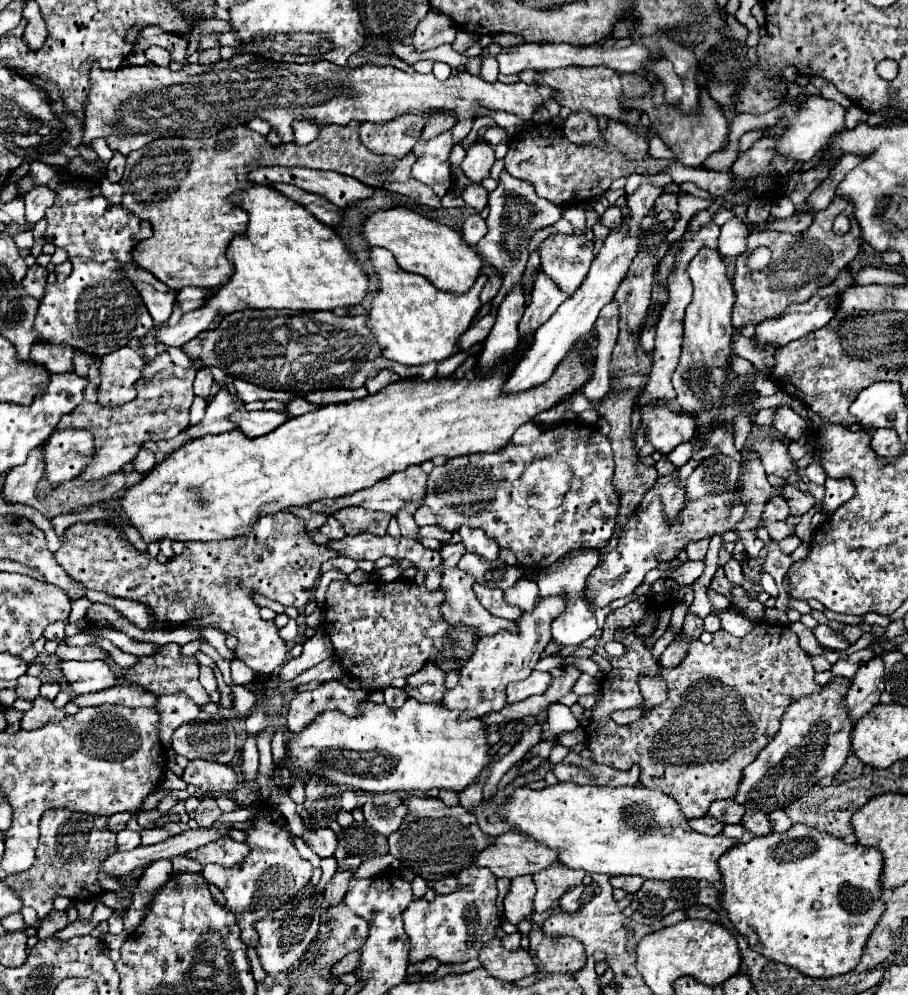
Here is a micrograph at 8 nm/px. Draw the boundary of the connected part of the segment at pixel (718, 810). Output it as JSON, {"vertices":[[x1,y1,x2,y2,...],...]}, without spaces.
{"vertices":[[721,799,721,801,715,801,711,805,709,815,723,819,723,823,739,823,745,815,745,807,735,803,735,799]]}

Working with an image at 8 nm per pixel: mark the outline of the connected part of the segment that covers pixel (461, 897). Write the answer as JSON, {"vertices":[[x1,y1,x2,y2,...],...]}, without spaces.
{"vertices":[[471,865,467,871,457,875,461,881,459,891,451,895,437,895,435,901,417,899,405,913,403,923,409,935,409,963,421,963,429,957,439,959,441,963,461,963,473,957,479,957,481,947,495,937,495,927,501,925,497,917,497,877,477,865]]}

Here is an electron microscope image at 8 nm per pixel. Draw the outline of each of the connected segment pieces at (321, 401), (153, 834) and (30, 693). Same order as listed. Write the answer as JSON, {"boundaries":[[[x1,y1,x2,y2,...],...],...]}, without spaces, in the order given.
{"boundaries":[[[365,387,359,389,325,389,325,391,311,391,305,399,313,405,331,405,331,403,345,403,349,399,363,399,367,395]],[[147,829,147,831,141,831,141,839,143,839,143,845,151,845,151,843,159,843,159,841,165,841,169,839,173,833,169,833,167,829]],[[21,675,17,679,17,695,21,699,35,699,39,695,39,687,41,687,41,679,39,677,29,677,29,675]]]}

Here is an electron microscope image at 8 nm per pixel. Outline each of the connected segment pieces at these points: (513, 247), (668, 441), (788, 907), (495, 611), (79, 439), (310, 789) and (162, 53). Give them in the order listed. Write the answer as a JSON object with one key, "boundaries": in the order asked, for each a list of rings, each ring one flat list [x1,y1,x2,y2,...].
{"boundaries":[[[507,171,501,173,497,181,497,189,489,193,489,217,487,217,487,235,475,245,477,253,483,257,485,263,491,263,503,273,503,287,499,289,499,295,493,299,493,309,491,313,497,313,497,305,503,301,503,295,511,289,511,283,519,283,525,271,525,263,529,259,529,243,531,237,539,231,545,229,547,225,553,225,561,219,563,209,553,205,547,199,539,199,535,195,535,189,529,187,529,183,523,183,521,179,511,177]],[[647,405,641,409,641,421,647,425,647,439,655,451,669,455,677,445,687,443,695,435,695,421,685,413,675,413,669,407]],[[793,825,785,833,769,833,739,843,719,859,725,891,721,897,733,927,747,937,753,951,787,963,809,977,835,977,853,971,863,955,863,947,877,927,885,903,881,901,883,855,875,847,845,843,825,831]],[[475,585,473,587,475,597,479,599,479,603,495,617,503,617,503,619,517,619,523,611,519,607,513,607,509,603,505,603,503,599,503,591,501,589,489,589,483,585]],[[83,429,55,431,45,443,45,477,51,485,75,479,95,455,93,435]],[[317,773,311,775,309,781,307,781,307,785,305,785,305,797,307,799,327,799,329,795,331,797,339,797,341,795,341,789,335,787,335,785,329,785]],[[149,47,145,51,145,57,149,63,159,65,159,67,169,67,169,63,171,63,171,55,163,47]]]}

